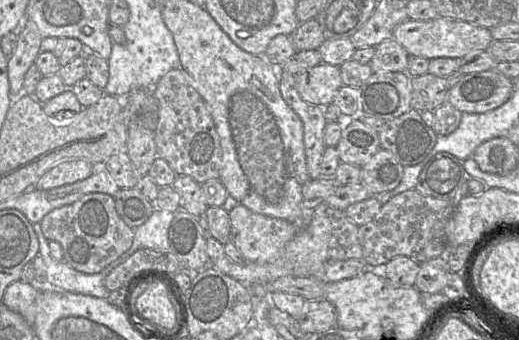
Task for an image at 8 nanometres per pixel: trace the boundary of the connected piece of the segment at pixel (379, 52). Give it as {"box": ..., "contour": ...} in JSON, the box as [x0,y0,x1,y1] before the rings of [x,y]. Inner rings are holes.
{"box":[369,38,409,72],"contour":[[[393,38],[382,41],[375,47],[369,62],[372,72],[406,72],[409,54]]]}

